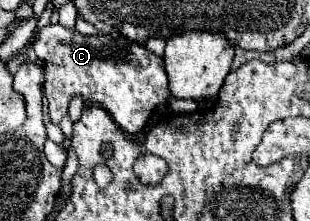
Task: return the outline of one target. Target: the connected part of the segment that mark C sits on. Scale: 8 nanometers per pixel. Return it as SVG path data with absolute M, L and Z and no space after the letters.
M48 24L38 30L32 50L40 60L46 62L46 86L44 94L48 100L50 122L60 124L68 114L72 98L80 96L86 104L102 106L112 120L128 136L136 138L150 124L152 114L172 98L168 88L168 76L164 70L164 58L148 52L144 44L130 42L120 32L84 36L74 28L62 24Z

